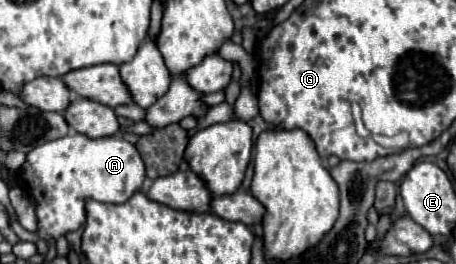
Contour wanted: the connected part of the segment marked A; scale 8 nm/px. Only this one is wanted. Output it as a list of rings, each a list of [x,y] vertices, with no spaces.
[[[70,133],[32,149],[20,167],[20,175],[36,203],[36,237],[42,241],[56,241],[58,237],[76,231],[86,221],[84,201],[88,197],[106,203],[124,203],[146,179],[144,163],[132,143],[118,135],[90,139],[80,133]]]

